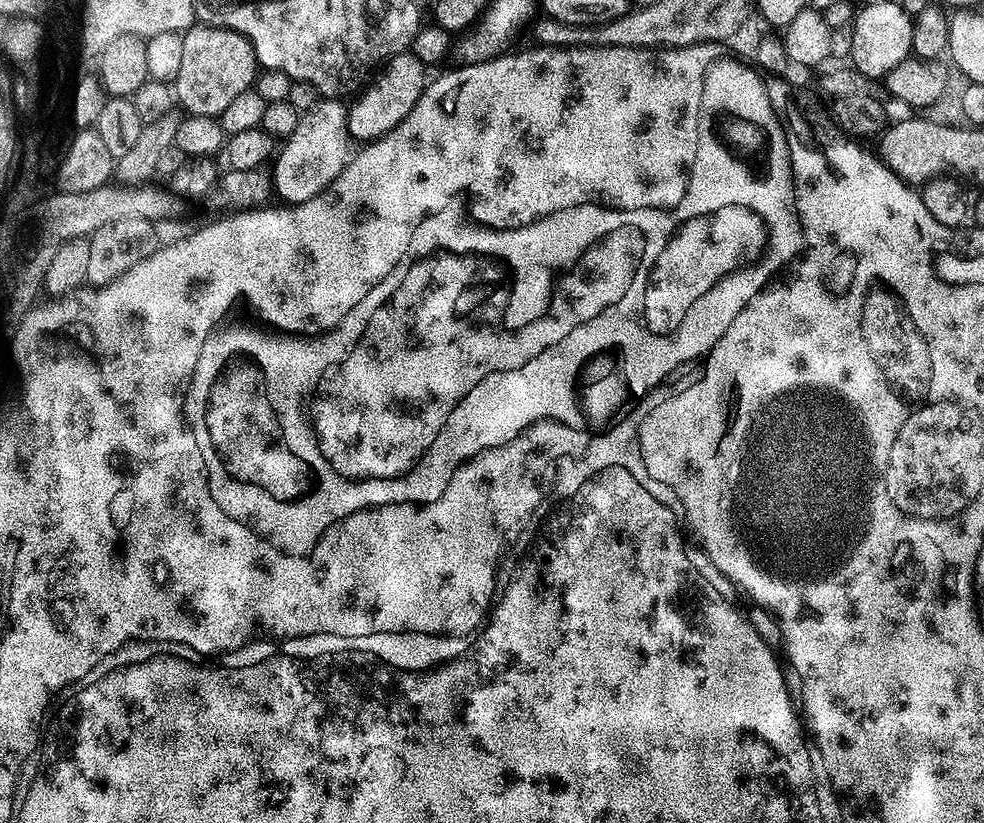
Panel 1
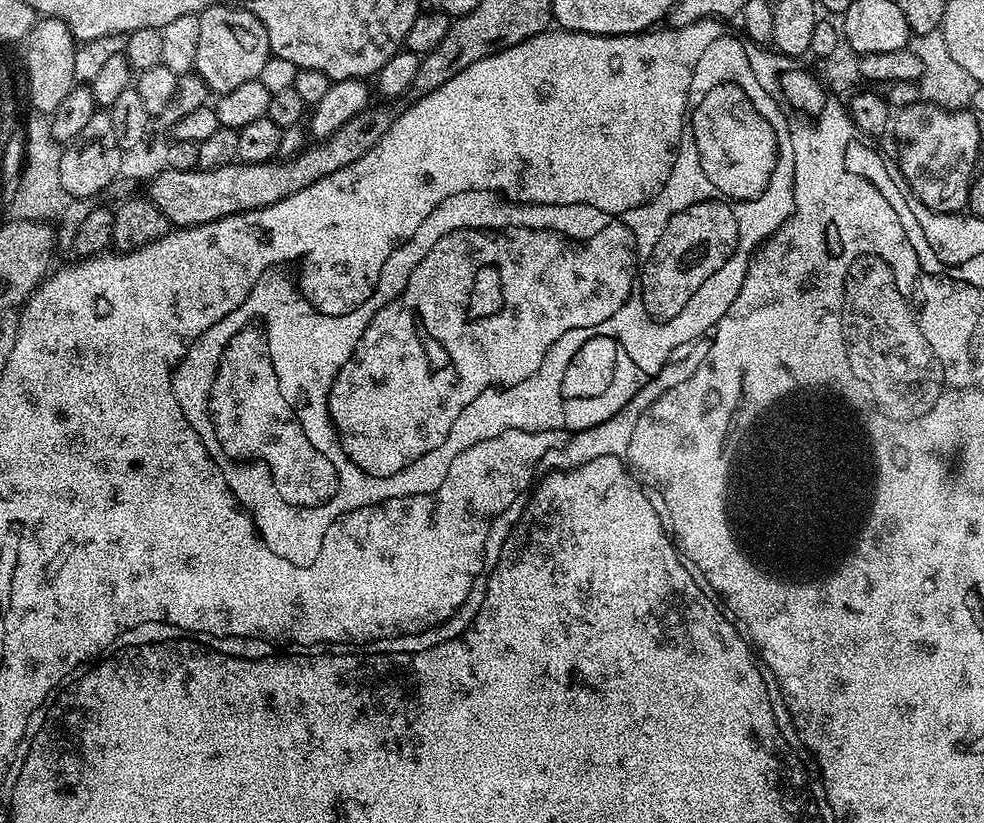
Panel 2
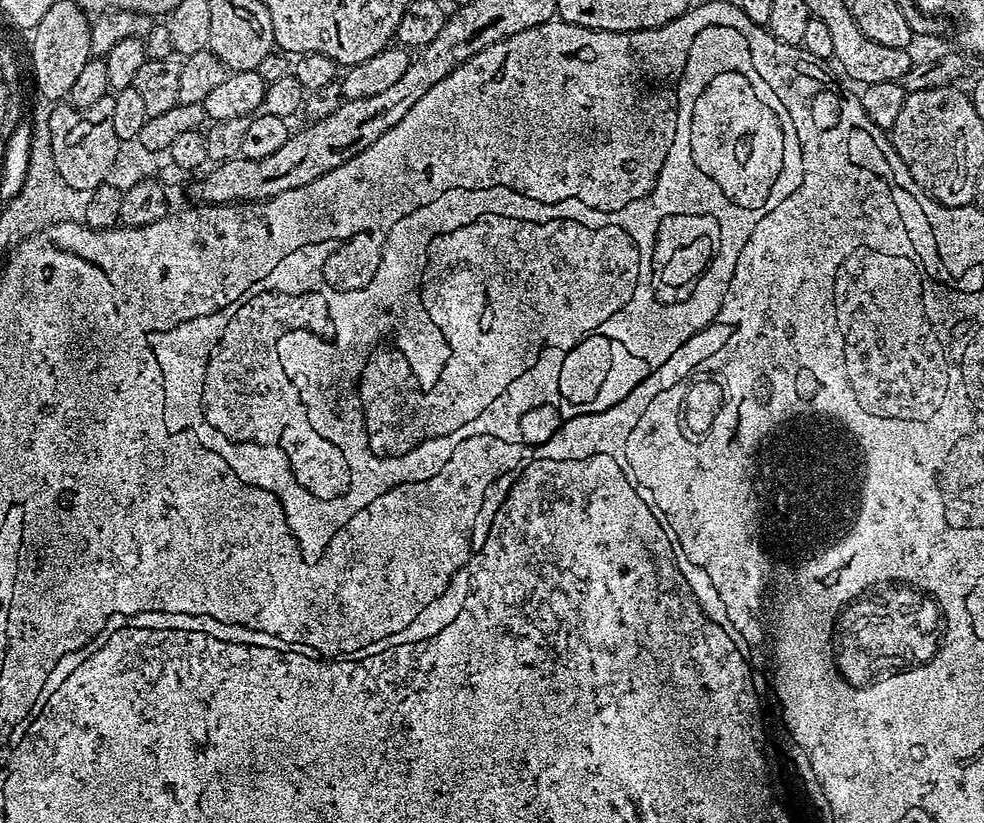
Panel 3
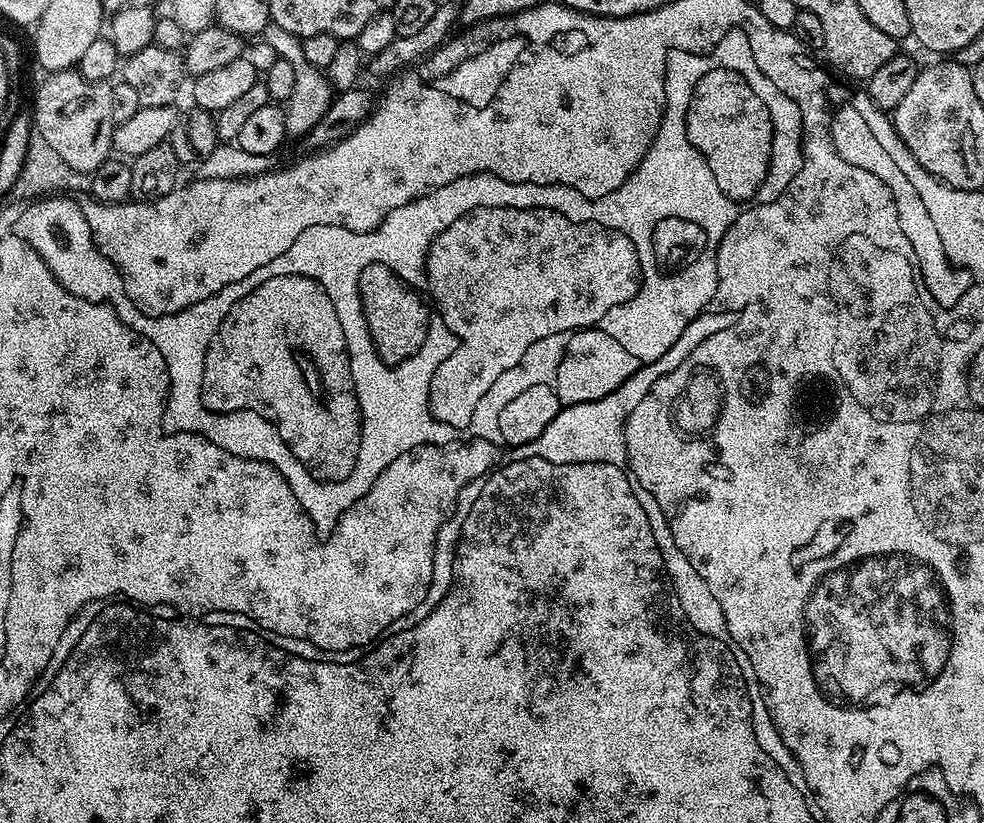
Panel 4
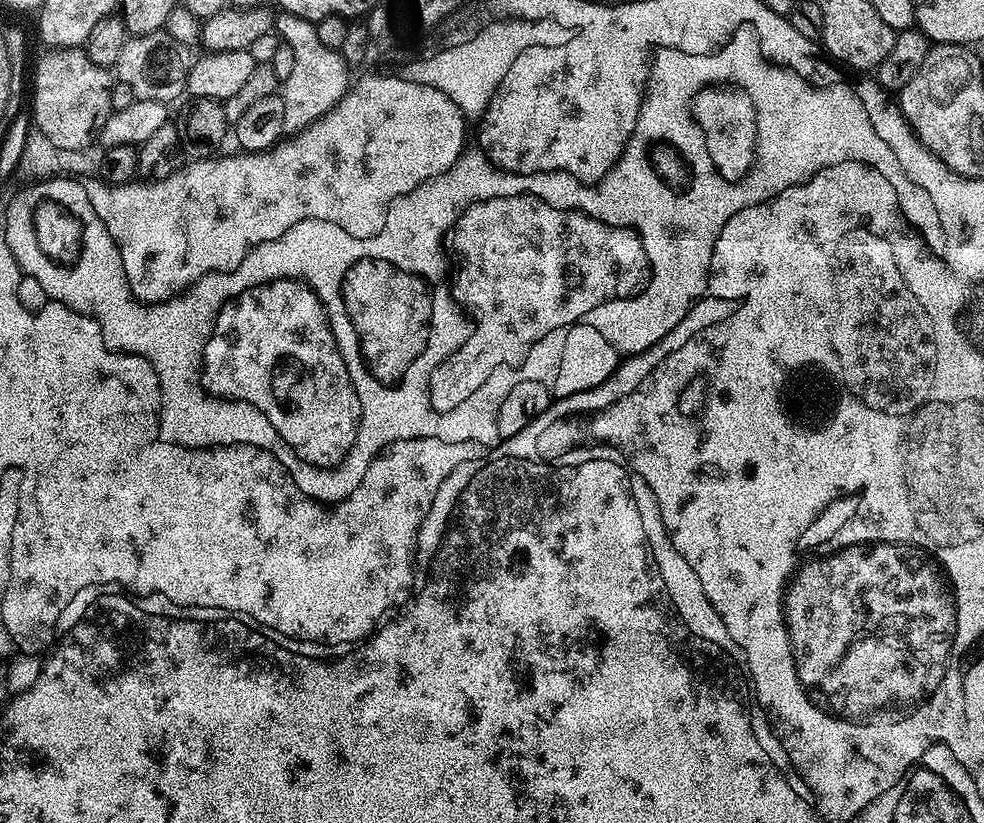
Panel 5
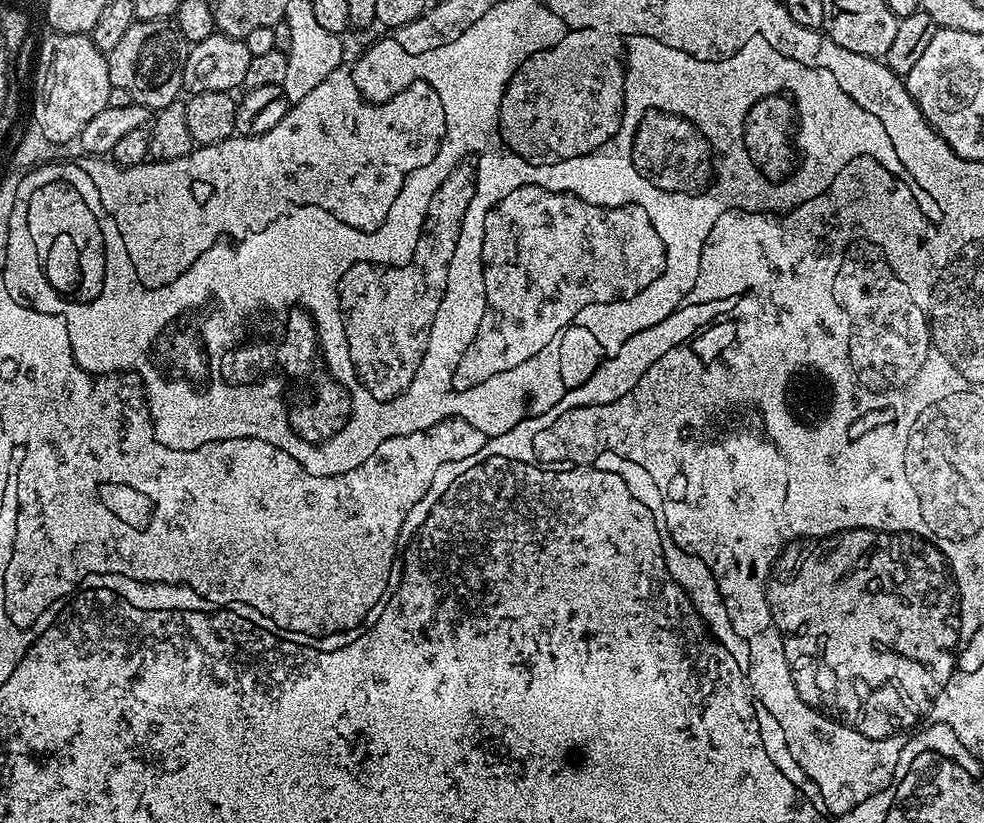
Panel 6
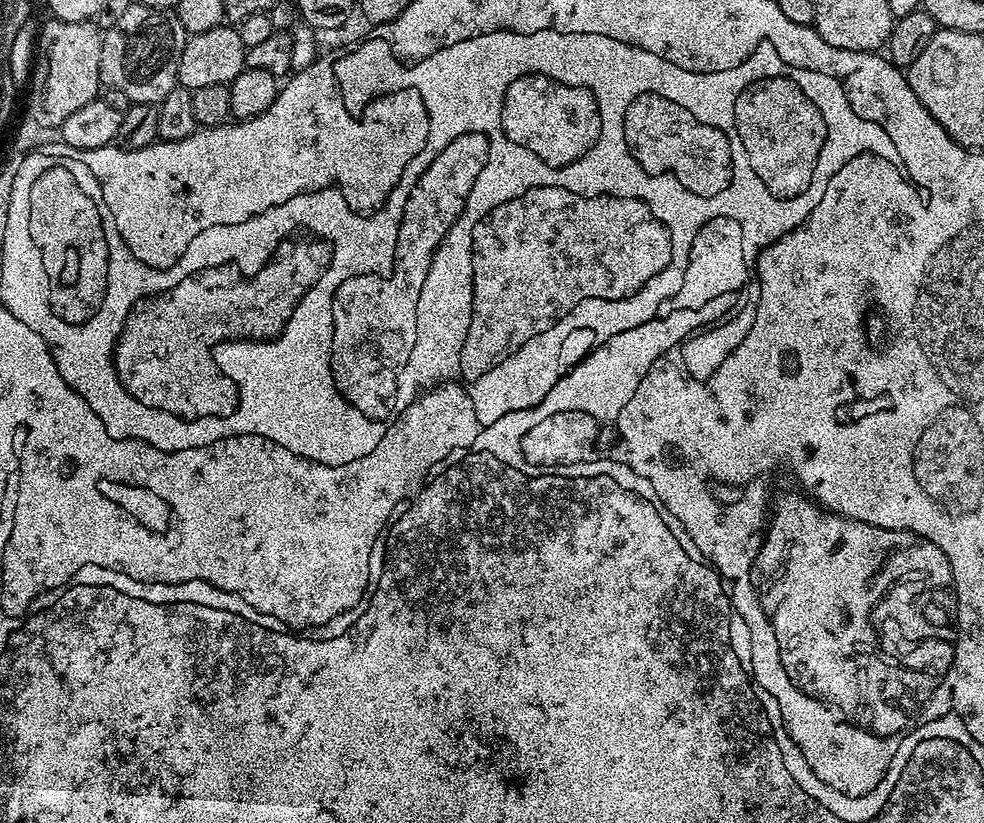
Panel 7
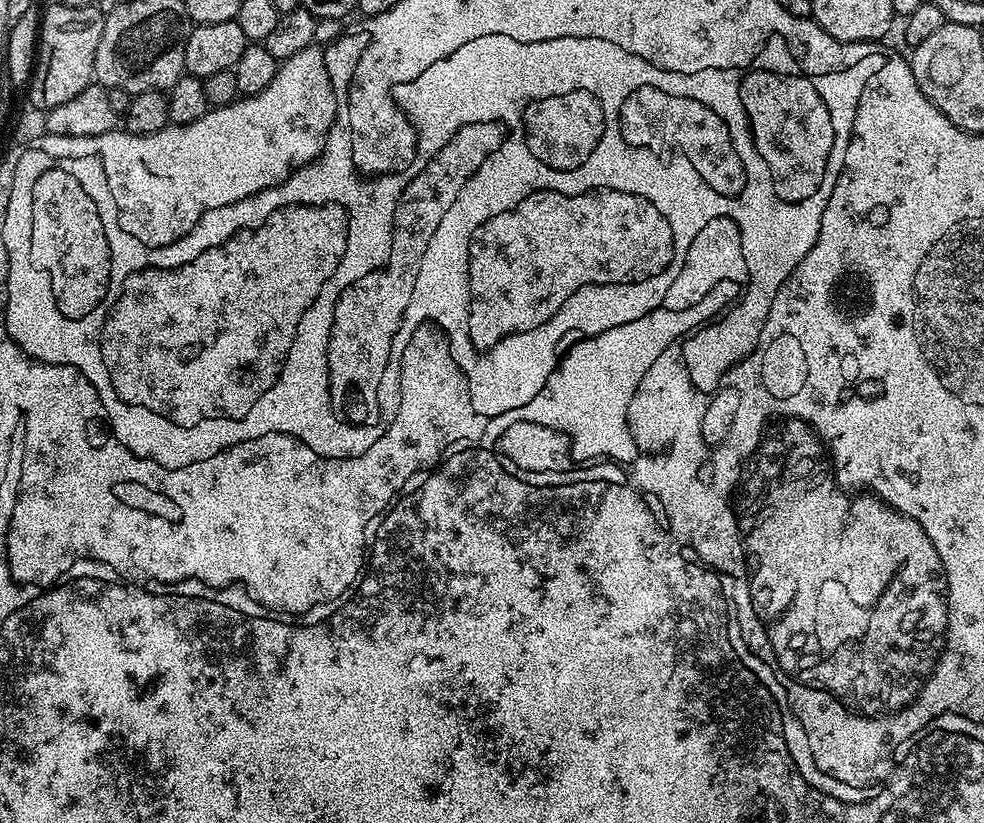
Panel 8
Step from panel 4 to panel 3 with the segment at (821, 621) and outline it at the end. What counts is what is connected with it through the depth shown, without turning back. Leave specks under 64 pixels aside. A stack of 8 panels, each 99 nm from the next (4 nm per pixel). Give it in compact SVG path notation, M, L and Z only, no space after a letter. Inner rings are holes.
M891 592L882 599L874 599L864 604L857 605L848 612L847 616L838 617L838 635L834 644L837 652L834 656L835 667L840 669L841 677L847 680L864 680L870 676L870 672L880 664L876 660L882 660L890 654L904 654L912 652L918 658L925 658L938 643L935 631L935 608L931 602L926 602L921 595L912 592Z

